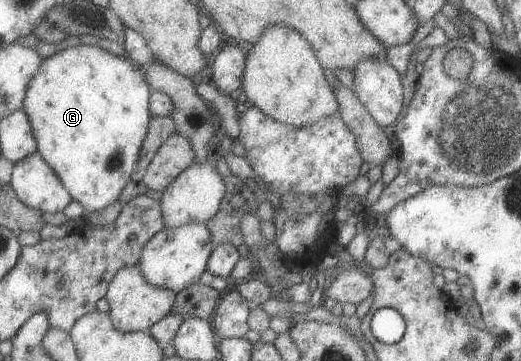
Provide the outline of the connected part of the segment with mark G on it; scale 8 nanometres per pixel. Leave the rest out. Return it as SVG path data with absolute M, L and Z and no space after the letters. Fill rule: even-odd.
M80 43L73 47L68 47L63 51L56 51L52 56L44 59L40 70L34 75L34 78L32 78L22 109L24 109L30 117L35 137L37 138L38 152L48 161L48 164L51 164L51 167L55 169L58 176L63 180L63 183L68 187L71 195L83 206L84 211L88 215L92 216L96 210L102 210L102 208L106 208L108 204L116 202L118 196L120 196L120 192L124 190L124 186L126 186L130 180L137 179L135 175L137 172L137 164L139 163L142 142L144 142L148 134L150 123L154 117L151 111L151 93L152 86L148 84L147 76L141 66L138 66L125 54L113 54L108 50L104 50L104 48L101 48L99 45Z

